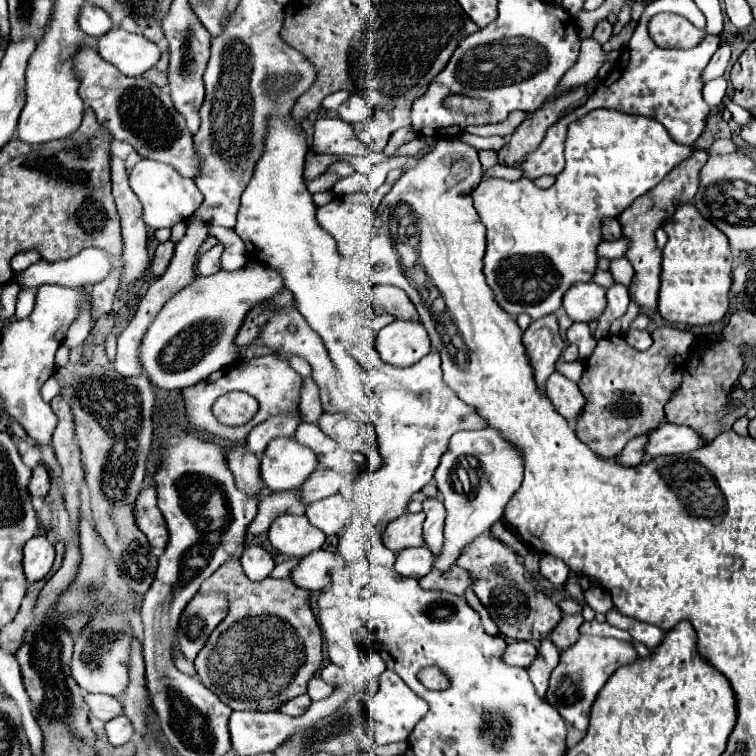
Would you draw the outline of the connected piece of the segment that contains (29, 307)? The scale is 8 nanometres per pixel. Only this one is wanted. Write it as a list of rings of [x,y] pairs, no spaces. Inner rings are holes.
[[[30,288],[19,292],[14,318],[20,320],[31,314],[35,304],[36,292],[37,288]]]

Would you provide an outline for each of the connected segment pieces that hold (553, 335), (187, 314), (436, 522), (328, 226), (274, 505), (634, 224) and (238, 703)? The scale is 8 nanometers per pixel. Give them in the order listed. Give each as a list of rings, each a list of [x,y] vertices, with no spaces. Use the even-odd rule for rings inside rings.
[[[548,314],[544,318],[534,320],[528,330],[524,332],[524,346],[534,368],[534,378],[544,390],[546,378],[556,370],[556,354],[562,354],[564,340],[558,332],[556,314]]]
[[[250,262],[236,272],[220,270],[212,276],[198,276],[194,280],[194,284],[184,288],[184,292],[178,292],[170,300],[170,304],[166,304],[160,310],[160,314],[156,316],[156,320],[150,324],[148,332],[144,334],[142,344],[140,344],[142,370],[146,370],[150,382],[156,388],[160,388],[160,390],[182,390],[182,388],[188,388],[188,386],[194,386],[194,384],[206,380],[212,372],[230,366],[232,360],[238,358],[234,338],[236,338],[248,310],[254,304],[260,304],[264,300],[272,298],[282,288],[284,288],[284,284],[282,284],[278,272],[264,266],[264,264],[258,264],[258,262]]]
[[[424,498],[422,502],[426,512],[424,522],[424,540],[432,554],[440,552],[440,544],[444,542],[444,504],[436,498]]]
[[[382,184],[378,194],[354,192],[348,196],[338,196],[326,206],[316,210],[318,224],[330,232],[338,242],[338,252],[350,256],[354,252],[354,240],[360,234],[372,230],[374,226],[374,208],[390,190],[390,184]]]
[[[286,490],[286,492],[272,492],[268,496],[264,496],[258,504],[258,516],[254,518],[254,522],[248,526],[248,534],[260,536],[264,532],[268,532],[272,520],[284,512],[292,512],[292,514],[304,514],[306,504],[302,504],[300,492],[298,490]]]
[[[708,150],[692,152],[690,158],[686,158],[680,166],[676,166],[656,188],[652,188],[652,192],[646,192],[644,196],[640,196],[640,200],[636,200],[636,204],[632,204],[632,208],[628,208],[628,212],[624,212],[624,216],[620,216],[620,220],[618,220],[622,224],[624,236],[632,240],[630,250],[626,254],[626,258],[634,266],[634,278],[630,284],[630,298],[636,304],[640,304],[640,308],[644,308],[644,310],[650,310],[650,312],[656,310],[658,288],[660,288],[662,250],[658,246],[654,246],[654,232],[672,214],[676,200],[684,200],[684,202],[694,200],[694,196],[700,188],[700,170],[706,164],[708,156],[710,156]],[[660,212],[664,212],[664,214],[660,214]]]
[[[238,558],[224,562],[208,580],[204,580],[204,584],[200,586],[200,594],[210,592],[226,594],[228,616],[216,626],[206,646],[194,660],[200,682],[216,696],[220,696],[220,700],[232,710],[278,710],[286,700],[306,694],[308,680],[322,664],[322,634],[316,616],[308,606],[310,592],[298,588],[288,578],[278,580],[268,576],[262,582],[252,582],[244,574]]]

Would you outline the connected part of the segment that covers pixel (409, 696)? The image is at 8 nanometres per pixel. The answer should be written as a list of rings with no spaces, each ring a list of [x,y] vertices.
[[[386,670],[384,674],[380,674],[380,688],[376,694],[368,698],[368,708],[374,720],[372,730],[374,730],[374,738],[378,744],[392,744],[392,742],[406,740],[410,732],[414,730],[414,726],[428,712],[428,704],[420,696],[416,696],[394,670]]]

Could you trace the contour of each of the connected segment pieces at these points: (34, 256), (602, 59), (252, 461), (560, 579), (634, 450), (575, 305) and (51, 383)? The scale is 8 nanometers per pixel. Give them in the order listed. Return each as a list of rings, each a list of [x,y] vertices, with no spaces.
[[[26,250],[26,252],[18,252],[14,258],[12,258],[12,270],[14,272],[24,272],[30,264],[38,262],[42,256],[38,250]]]
[[[592,38],[582,40],[578,62],[564,74],[564,78],[562,78],[562,82],[560,82],[556,92],[564,92],[564,88],[572,88],[572,84],[584,84],[584,82],[596,78],[598,70],[606,62],[618,60],[618,56],[620,56],[620,50],[604,52],[602,46],[596,40],[592,40]]]
[[[244,444],[230,448],[230,452],[228,452],[228,468],[234,474],[238,490],[242,490],[242,492],[246,492],[250,496],[256,496],[262,490],[260,460],[256,456],[252,456],[252,452],[248,452],[244,448]]]
[[[542,556],[540,560],[540,574],[554,586],[560,586],[566,582],[568,574],[570,574],[570,568],[560,560],[560,558],[554,558],[554,556]]]
[[[648,434],[632,438],[626,444],[624,452],[616,460],[620,460],[624,466],[638,466],[642,462],[642,458],[644,458],[644,446],[646,446],[646,442],[648,442]]]
[[[594,282],[574,284],[564,296],[564,310],[572,322],[592,322],[606,310],[606,290]]]
[[[54,378],[46,380],[46,384],[42,386],[40,394],[44,396],[44,402],[50,402],[54,396],[58,396],[58,394],[60,394],[60,384],[56,384],[56,380],[54,380]]]

